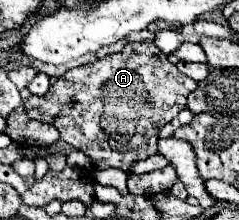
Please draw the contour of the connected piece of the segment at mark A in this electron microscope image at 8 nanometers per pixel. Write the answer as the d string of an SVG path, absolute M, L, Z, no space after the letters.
M129 43L121 53L107 55L95 63L75 67L63 77L55 79L47 95L31 95L25 103L25 111L31 119L55 125L61 139L83 151L93 159L95 169L117 167L127 171L131 163L147 159L157 153L157 135L185 107L187 95L195 91L197 83L191 77L179 73L177 65L167 61L167 55L155 47L155 43Z

